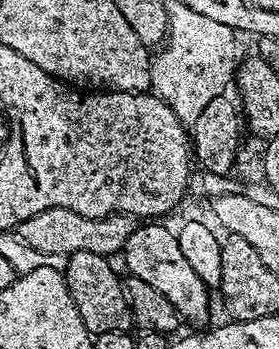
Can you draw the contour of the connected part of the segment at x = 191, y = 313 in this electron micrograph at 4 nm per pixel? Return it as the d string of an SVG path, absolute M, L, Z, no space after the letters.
M142 225L130 233L124 247L129 273L135 278L152 284L152 288L164 292L164 296L168 296L168 300L172 300L172 304L185 321L186 318L190 322L204 321L210 314L211 291L180 250L177 233L173 229L165 230L162 226Z

